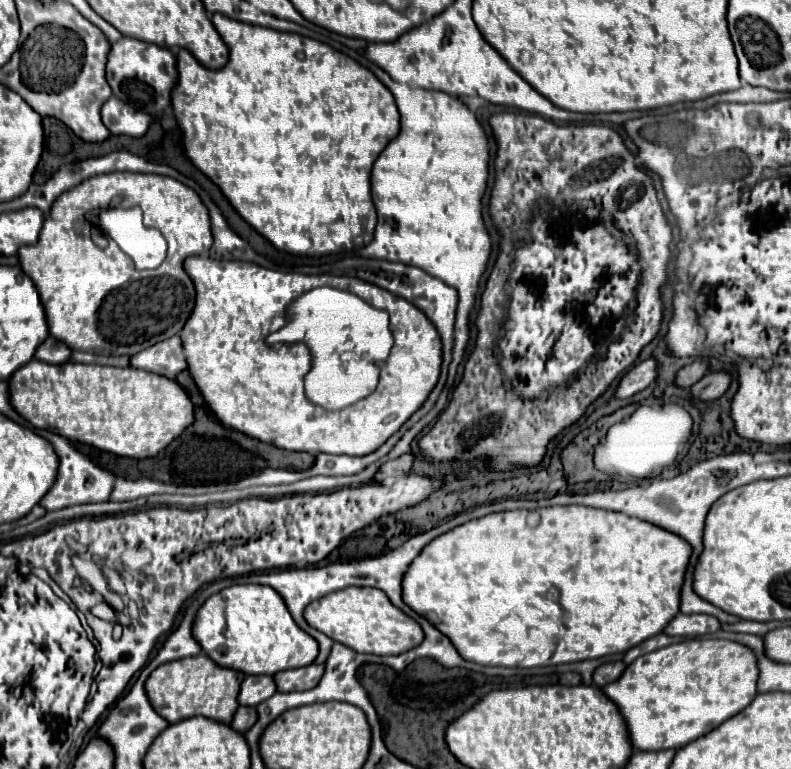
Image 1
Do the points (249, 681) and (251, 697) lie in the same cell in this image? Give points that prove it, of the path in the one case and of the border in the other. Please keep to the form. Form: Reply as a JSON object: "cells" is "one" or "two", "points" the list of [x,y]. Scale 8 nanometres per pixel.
{"cells":"one","points":[[248,689]]}

